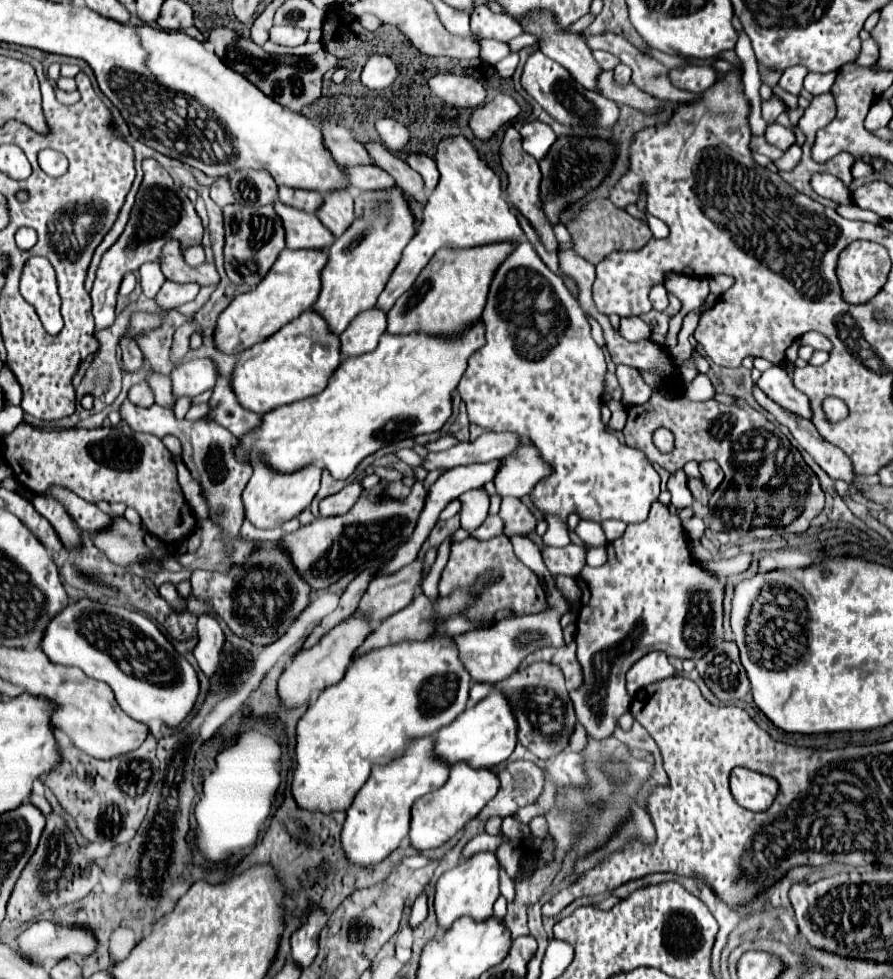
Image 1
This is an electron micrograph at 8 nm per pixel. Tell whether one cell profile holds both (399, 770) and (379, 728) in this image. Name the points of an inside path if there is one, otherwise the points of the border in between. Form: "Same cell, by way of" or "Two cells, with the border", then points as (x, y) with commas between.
Two cells, with the border (363, 785), (376, 765), (386, 766), (391, 764), (391, 762), (397, 761), (406, 752), (412, 741), (427, 737)

